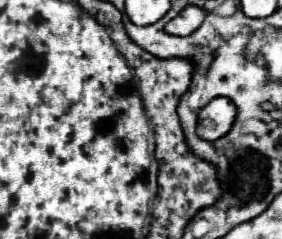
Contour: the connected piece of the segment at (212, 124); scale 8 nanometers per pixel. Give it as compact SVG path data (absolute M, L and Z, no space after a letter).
M214 98L198 112L196 134L202 140L214 142L232 128L234 116L236 116L236 108L228 98Z

